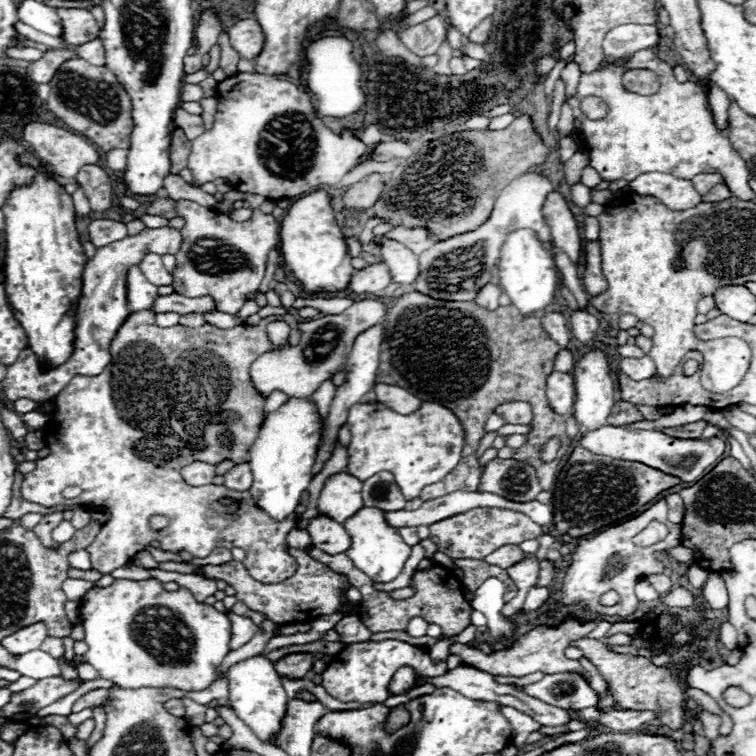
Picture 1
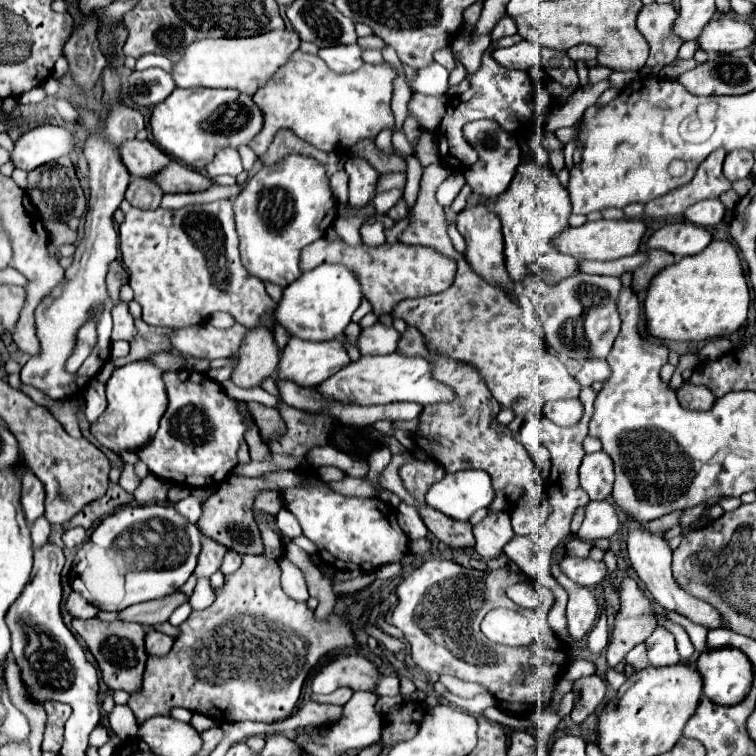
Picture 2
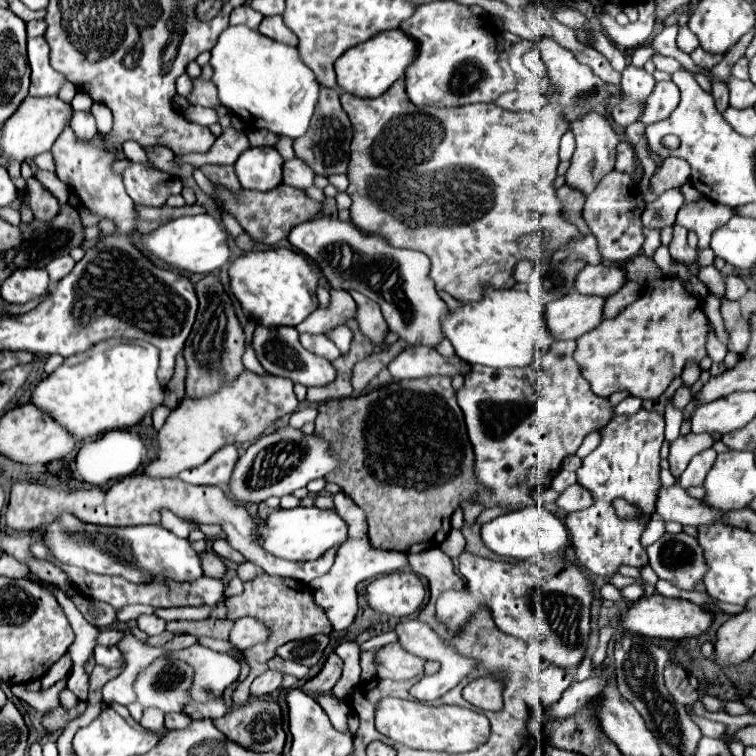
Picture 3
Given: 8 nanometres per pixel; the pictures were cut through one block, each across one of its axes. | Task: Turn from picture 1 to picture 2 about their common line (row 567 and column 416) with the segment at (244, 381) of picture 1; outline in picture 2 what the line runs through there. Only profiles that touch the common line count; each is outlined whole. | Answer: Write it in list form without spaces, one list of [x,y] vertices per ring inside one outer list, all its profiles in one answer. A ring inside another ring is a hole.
[[[414,92],[408,102],[408,112],[412,118],[416,118],[424,130],[434,132],[446,112],[446,96],[426,96],[420,92]],[[320,238],[312,242],[308,248],[302,248],[302,268],[312,270],[324,262],[344,262],[356,268],[360,282],[364,284],[366,300],[372,304],[372,312],[376,316],[392,314],[394,306],[406,298],[428,296],[446,290],[456,276],[456,262],[434,248],[428,246],[412,246],[412,244],[382,244],[382,246],[350,246],[344,240],[326,240]]]

